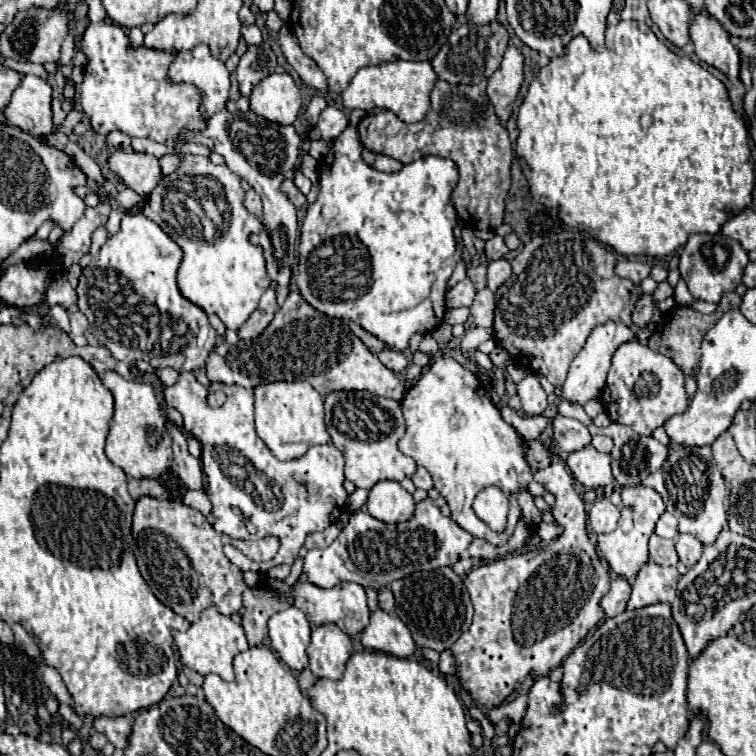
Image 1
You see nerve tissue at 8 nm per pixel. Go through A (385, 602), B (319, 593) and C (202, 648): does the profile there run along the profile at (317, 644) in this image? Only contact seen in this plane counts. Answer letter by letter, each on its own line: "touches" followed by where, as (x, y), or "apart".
A: apart
B: touches (336, 626)
C: apart

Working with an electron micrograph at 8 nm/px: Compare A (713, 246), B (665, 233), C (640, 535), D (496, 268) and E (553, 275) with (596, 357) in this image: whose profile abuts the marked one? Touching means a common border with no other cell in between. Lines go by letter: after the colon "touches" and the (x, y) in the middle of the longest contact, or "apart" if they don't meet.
A: apart
B: apart
C: apart
D: apart
E: touches (586, 341)

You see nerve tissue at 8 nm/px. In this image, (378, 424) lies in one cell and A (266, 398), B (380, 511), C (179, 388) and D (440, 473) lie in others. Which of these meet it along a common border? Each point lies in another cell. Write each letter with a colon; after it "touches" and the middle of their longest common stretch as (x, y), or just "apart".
A: touches (325, 420)
B: touches (383, 480)
C: touches (343, 458)
D: touches (404, 435)

